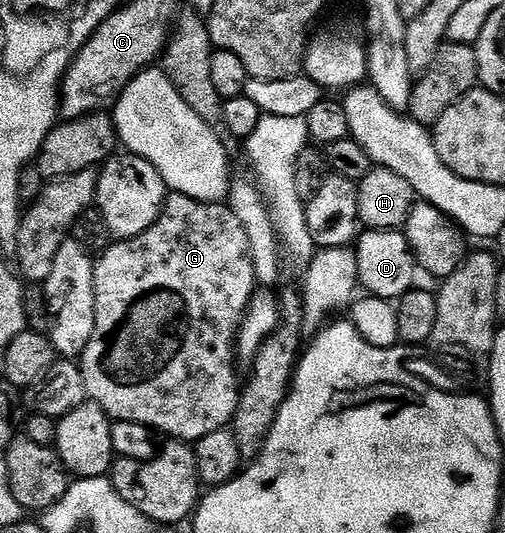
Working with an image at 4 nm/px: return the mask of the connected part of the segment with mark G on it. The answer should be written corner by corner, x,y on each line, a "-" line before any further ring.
171,192
166,198
166,204
162,206
161,215
156,219
156,223
152,223
152,227
148,227
148,231
127,241
115,240
94,261
96,319
92,339
88,339
88,347
80,358
87,398
93,404
99,405
106,412
106,416
114,421
144,423
149,429
157,429
159,434
167,438
187,443
196,443
204,439
204,435
212,435
212,431
227,428
237,414
240,394
240,379
238,381
238,373
234,370
234,361
236,362
234,348
242,320
246,318
246,310
250,308
250,300
253,299
255,292
254,260
248,231
244,231
244,223
240,223
240,219
229,204
197,201
183,193

